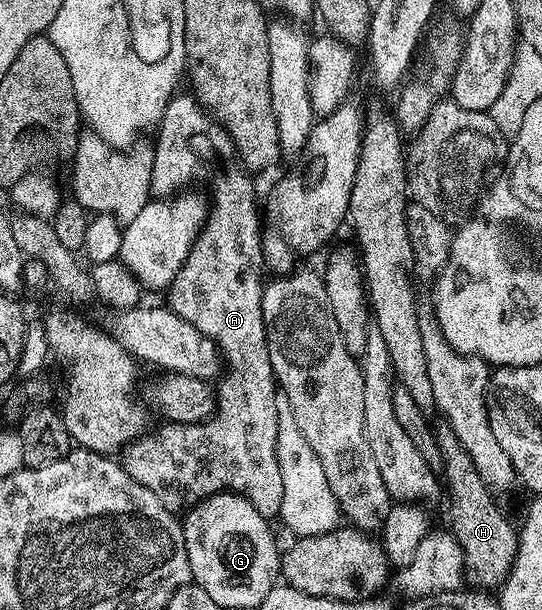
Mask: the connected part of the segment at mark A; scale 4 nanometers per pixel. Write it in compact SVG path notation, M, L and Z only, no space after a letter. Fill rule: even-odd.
M229 172L215 177L209 217L193 243L191 254L187 254L187 262L167 289L168 307L179 314L179 318L191 322L195 330L214 340L227 365L227 375L215 388L215 415L201 424L162 423L158 432L150 431L142 435L123 452L126 474L135 478L139 486L147 486L147 490L151 490L155 498L159 498L159 502L163 502L163 506L174 514L184 513L190 506L214 496L216 492L236 492L238 496L250 500L265 520L273 522L281 515L283 474L277 457L279 385L273 374L263 322L263 279L257 273L257 267L263 264L263 220L261 224L257 217L256 200L257 192L247 177L232 176Z

